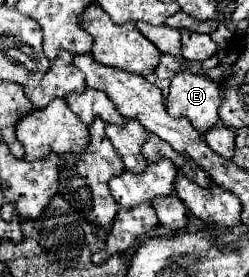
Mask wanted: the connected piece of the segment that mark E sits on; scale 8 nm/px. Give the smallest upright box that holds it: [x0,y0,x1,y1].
[167,71,221,133]

